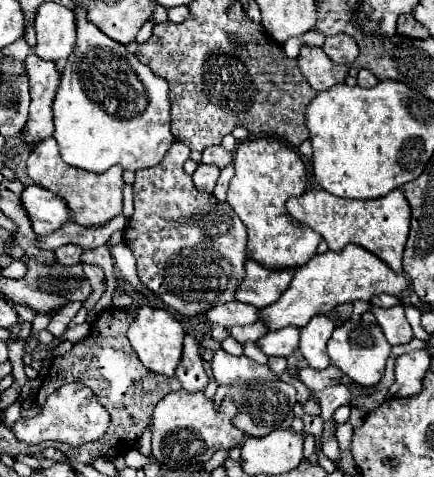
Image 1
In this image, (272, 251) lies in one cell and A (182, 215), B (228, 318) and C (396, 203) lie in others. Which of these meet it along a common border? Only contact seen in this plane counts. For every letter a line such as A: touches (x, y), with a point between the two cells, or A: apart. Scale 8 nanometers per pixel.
A: touches (242, 223)
B: apart
C: touches (297, 221)

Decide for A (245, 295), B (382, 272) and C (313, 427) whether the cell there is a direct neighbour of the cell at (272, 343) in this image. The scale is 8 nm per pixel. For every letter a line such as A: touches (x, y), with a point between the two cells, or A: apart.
A: apart
B: touches (284, 327)
C: apart

